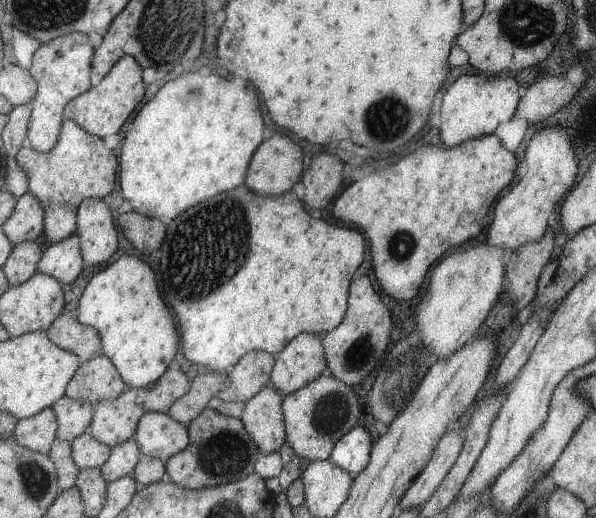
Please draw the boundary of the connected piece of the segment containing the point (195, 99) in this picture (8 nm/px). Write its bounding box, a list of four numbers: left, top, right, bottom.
[118,73,264,219]

